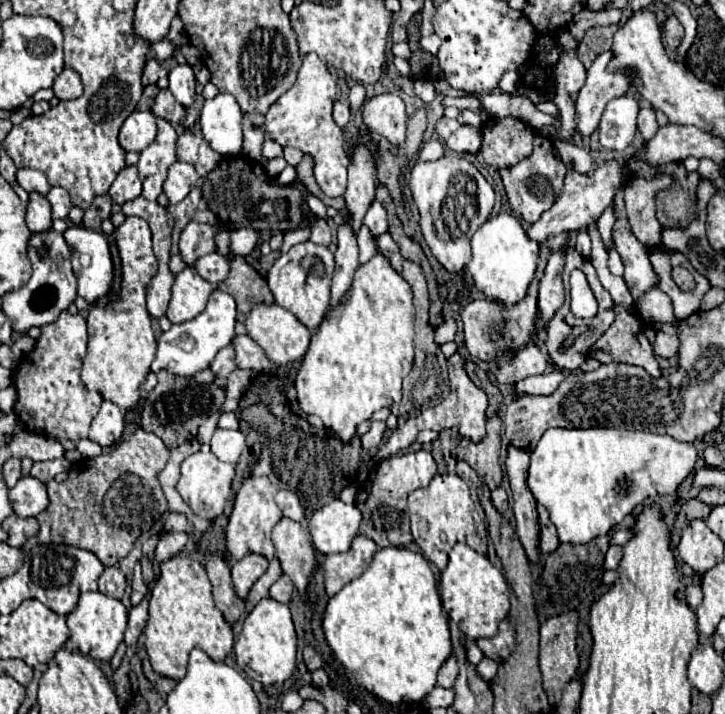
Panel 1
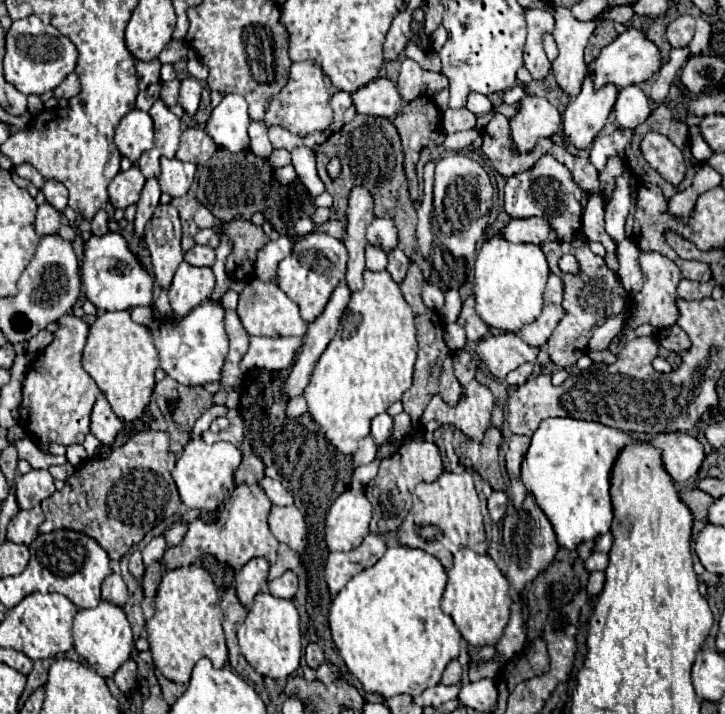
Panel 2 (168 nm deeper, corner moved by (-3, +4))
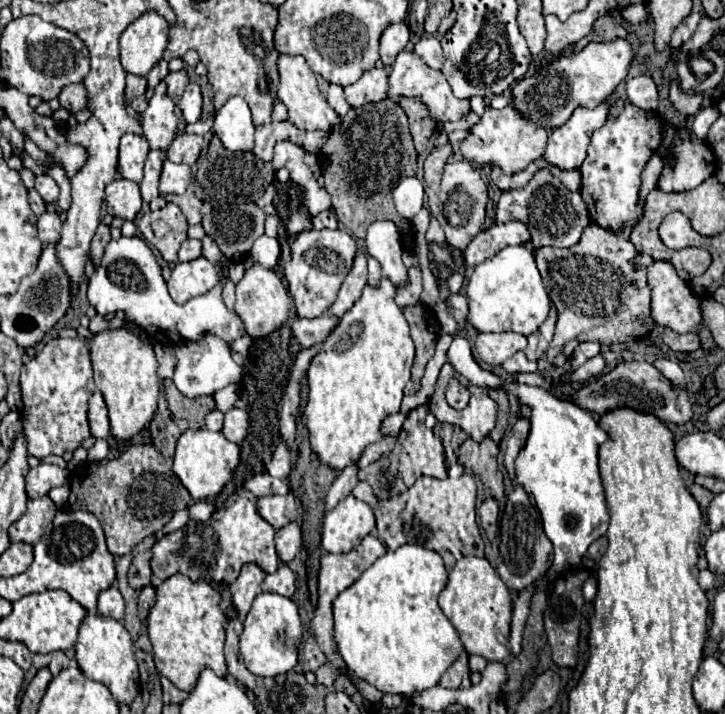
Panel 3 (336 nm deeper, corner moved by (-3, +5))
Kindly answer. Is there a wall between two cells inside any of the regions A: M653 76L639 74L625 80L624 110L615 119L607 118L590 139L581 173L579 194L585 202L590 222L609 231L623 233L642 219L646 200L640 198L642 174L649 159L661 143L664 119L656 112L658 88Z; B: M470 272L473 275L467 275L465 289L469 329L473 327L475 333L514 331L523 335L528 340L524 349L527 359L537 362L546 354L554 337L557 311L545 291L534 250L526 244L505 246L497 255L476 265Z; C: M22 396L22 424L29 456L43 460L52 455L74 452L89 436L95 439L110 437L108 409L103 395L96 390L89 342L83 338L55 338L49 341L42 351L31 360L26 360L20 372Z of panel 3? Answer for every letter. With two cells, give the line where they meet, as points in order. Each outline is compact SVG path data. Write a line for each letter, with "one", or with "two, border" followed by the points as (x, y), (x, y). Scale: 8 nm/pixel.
A: two, border (625, 101), (630, 101), (644, 110), (655, 111)
B: two, border (552, 306), (546, 319), (527, 337)
C: two, border (95, 389), (87, 402), (87, 422), (91, 434)

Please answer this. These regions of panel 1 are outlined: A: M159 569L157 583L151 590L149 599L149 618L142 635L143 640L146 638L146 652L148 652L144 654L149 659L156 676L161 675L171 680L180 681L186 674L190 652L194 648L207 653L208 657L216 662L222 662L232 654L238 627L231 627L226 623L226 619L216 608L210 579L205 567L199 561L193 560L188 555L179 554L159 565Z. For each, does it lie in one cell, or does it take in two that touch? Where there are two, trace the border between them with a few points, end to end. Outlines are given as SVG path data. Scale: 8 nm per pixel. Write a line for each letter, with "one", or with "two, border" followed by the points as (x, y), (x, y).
A: one

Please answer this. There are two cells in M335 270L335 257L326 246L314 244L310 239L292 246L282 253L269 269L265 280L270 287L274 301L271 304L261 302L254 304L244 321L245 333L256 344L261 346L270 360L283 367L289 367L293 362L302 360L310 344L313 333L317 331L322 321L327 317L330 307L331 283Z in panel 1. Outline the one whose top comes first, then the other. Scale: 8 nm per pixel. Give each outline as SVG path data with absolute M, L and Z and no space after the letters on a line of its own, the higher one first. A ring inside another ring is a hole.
M309 239L296 243L290 250L282 253L269 269L268 275L265 275L265 280L274 302L292 312L311 333L315 333L329 311L334 270L334 253L326 246L314 244Z
M274 301L271 304L265 302L254 304L243 324L245 326L244 332L263 348L270 360L283 367L289 367L293 362L303 359L313 335L292 312Z

